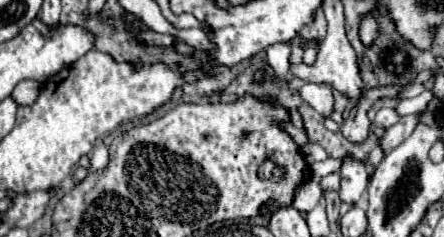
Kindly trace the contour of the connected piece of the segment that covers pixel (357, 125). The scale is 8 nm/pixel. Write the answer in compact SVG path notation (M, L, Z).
M371 87L365 89L365 95L361 95L361 99L357 99L357 105L349 109L345 121L341 123L341 133L353 141L353 143L361 143L367 139L369 133L369 117L367 111L373 107L373 103L381 97L395 97L397 91L401 91L403 87Z

